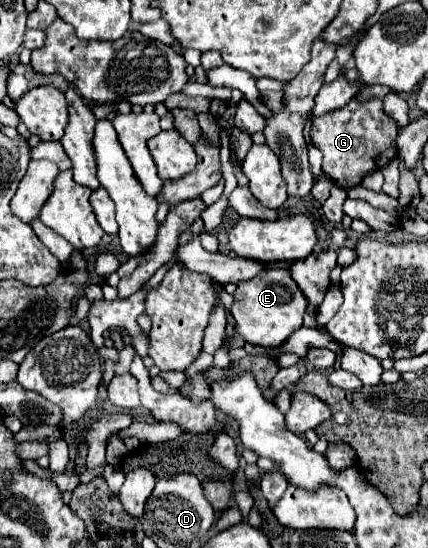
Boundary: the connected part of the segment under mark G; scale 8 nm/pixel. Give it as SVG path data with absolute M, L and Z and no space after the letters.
M351 98L343 108L311 118L311 140L323 152L323 172L343 190L361 184L365 174L381 170L397 156L397 126L383 112L381 98Z

